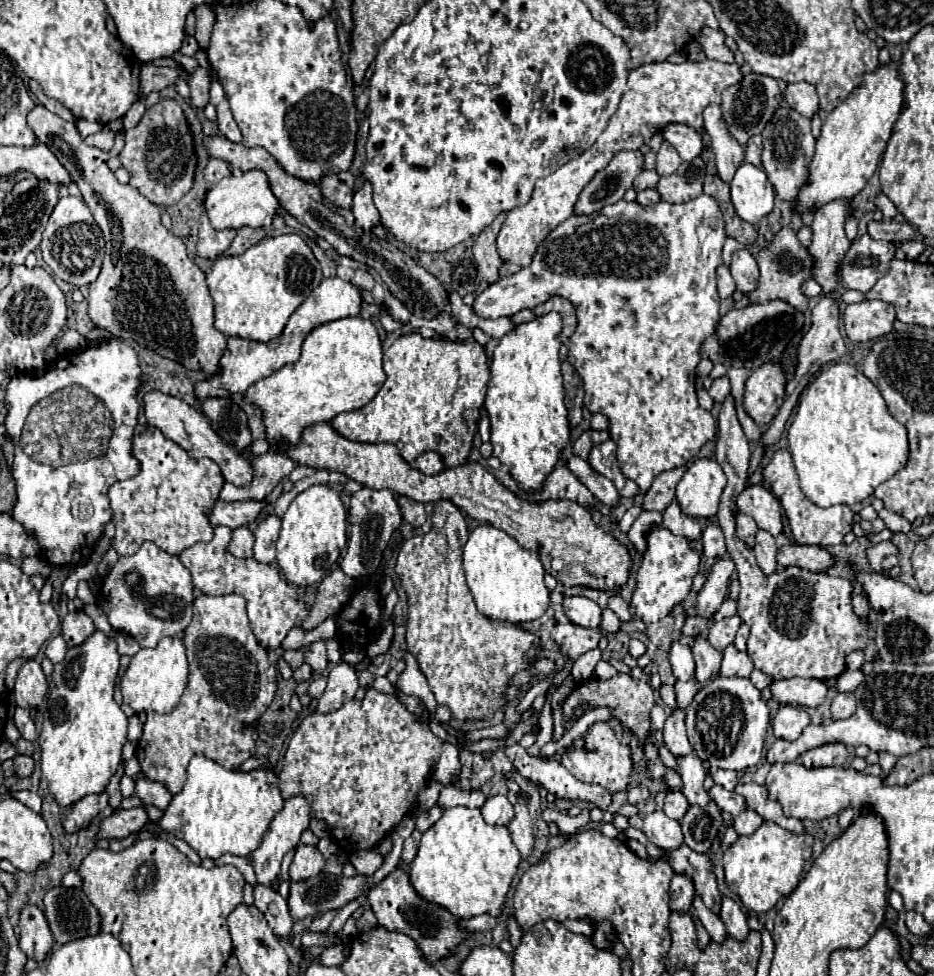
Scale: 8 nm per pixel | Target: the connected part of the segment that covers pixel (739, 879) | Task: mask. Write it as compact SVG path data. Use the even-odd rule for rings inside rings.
M764 822L754 834L740 836L724 852L724 872L728 888L740 896L742 904L760 914L776 906L776 902L798 886L804 862L812 854L812 836L796 836L774 822Z

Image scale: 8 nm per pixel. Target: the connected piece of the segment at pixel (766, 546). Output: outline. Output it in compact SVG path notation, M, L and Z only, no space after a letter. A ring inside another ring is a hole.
M758 530L756 534L756 546L754 546L754 554L756 554L756 562L760 566L760 570L770 576L776 572L776 544L774 538L770 534L766 534L764 530Z

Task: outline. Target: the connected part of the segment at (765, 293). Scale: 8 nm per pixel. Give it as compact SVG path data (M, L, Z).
M788 226L780 228L774 234L774 238L758 252L756 264L760 268L760 280L758 280L758 288L748 294L750 304L766 304L770 300L784 300L800 312L804 312L808 308L808 298L804 296L802 286L804 286L804 282L812 280L814 258L808 252L808 248L800 244L800 240L796 238L796 232L792 228L788 228Z

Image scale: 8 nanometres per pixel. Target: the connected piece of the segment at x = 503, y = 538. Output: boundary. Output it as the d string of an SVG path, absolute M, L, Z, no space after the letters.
M492 524L472 530L464 546L464 572L478 610L488 618L520 624L540 618L548 608L550 592L544 586L546 572L538 552L522 548L516 538Z

